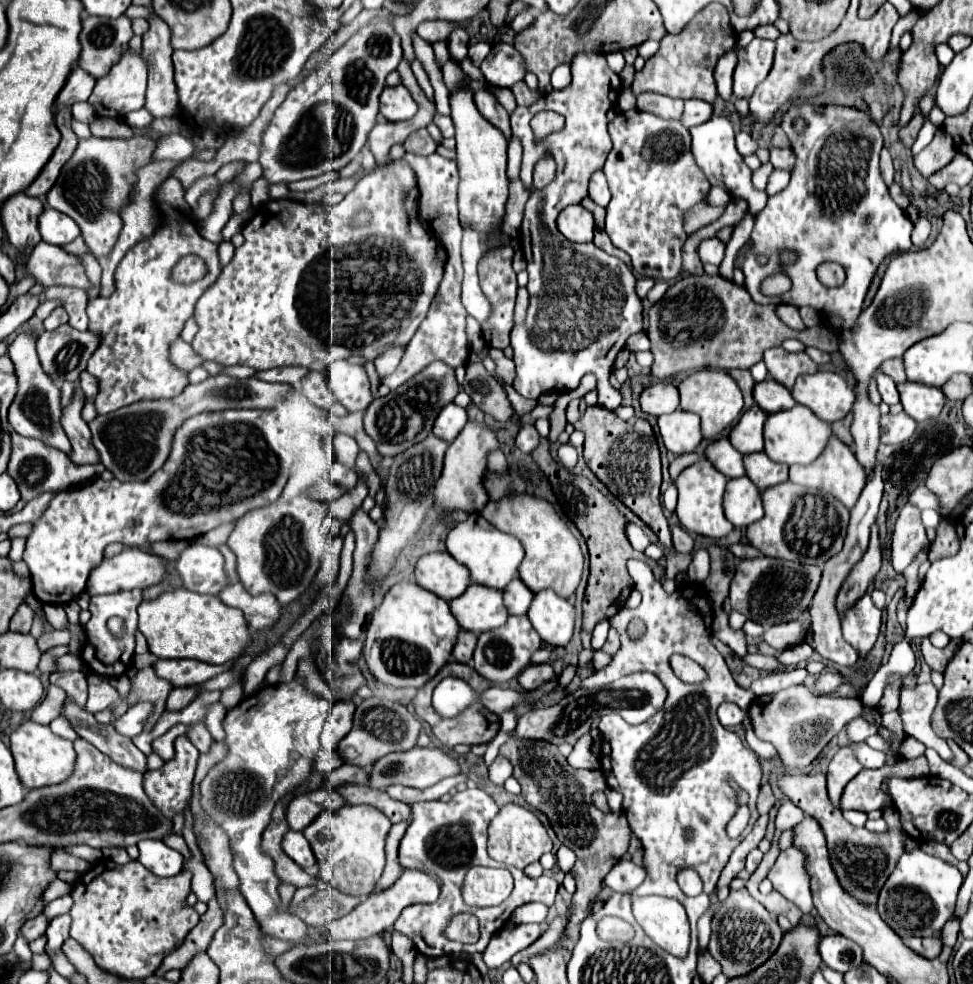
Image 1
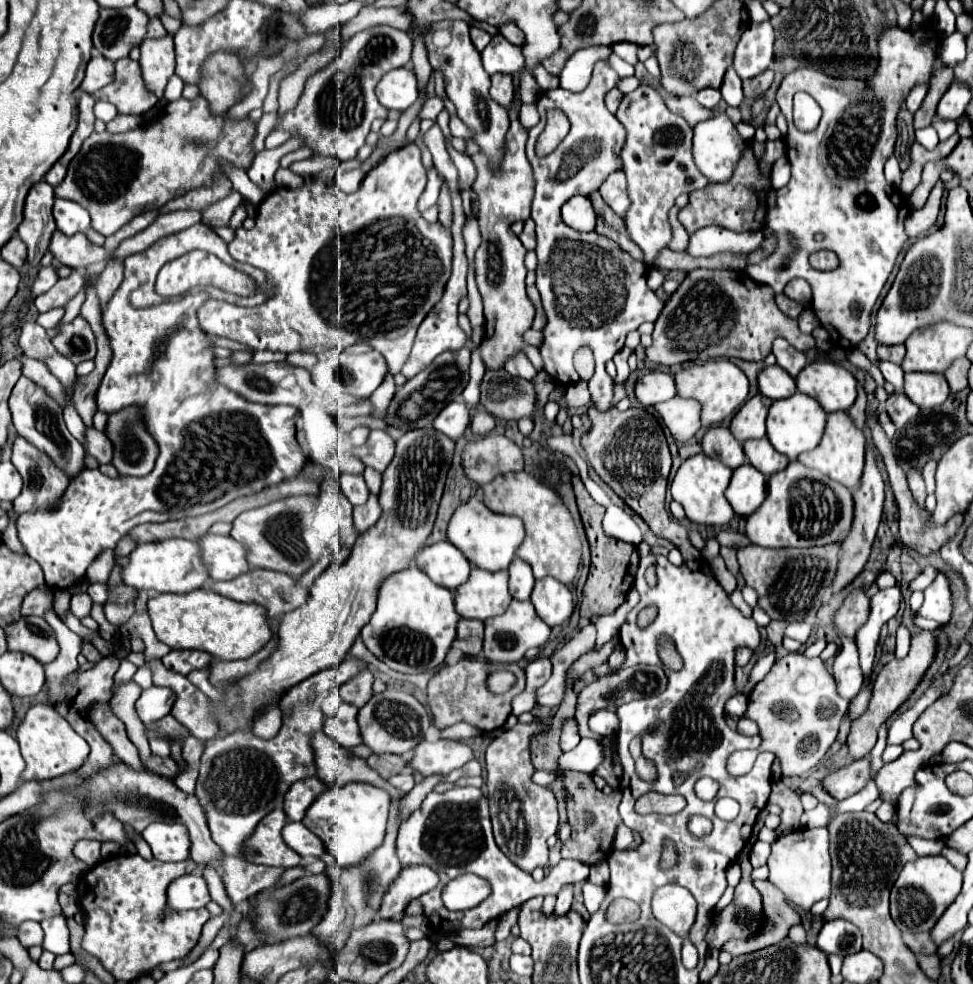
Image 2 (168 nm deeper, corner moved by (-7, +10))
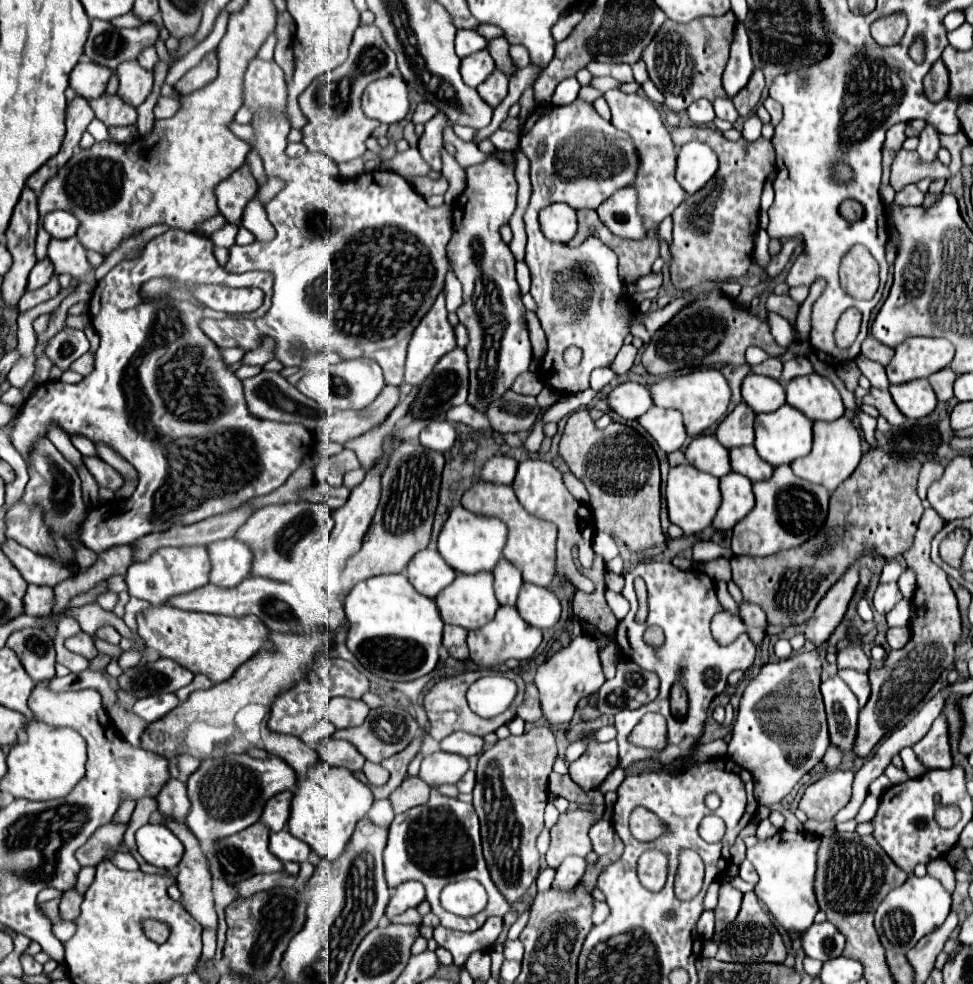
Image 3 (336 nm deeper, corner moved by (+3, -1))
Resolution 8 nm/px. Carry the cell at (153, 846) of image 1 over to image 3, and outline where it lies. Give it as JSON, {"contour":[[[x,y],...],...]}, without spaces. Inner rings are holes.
{"contour":[[[145,824],[137,830],[137,850],[147,864],[173,872],[183,856],[183,844],[163,824]]]}

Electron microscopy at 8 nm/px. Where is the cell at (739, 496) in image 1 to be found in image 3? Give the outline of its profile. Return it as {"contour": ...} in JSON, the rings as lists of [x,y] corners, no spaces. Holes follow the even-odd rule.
{"contour":[[[729,472],[727,476],[721,478],[721,496],[723,500],[713,520],[713,526],[717,530],[733,528],[755,506],[755,496],[751,492],[751,480],[737,472]]]}

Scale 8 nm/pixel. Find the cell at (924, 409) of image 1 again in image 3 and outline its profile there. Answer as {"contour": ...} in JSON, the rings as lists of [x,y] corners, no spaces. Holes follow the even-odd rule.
{"contour":[[[915,380],[899,386],[889,386],[889,392],[907,418],[923,418],[937,406],[937,396],[929,380]]]}

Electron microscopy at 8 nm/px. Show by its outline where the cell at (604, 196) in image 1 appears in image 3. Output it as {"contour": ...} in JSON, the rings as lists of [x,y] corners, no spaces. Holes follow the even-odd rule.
{"contour":[[[625,186],[617,190],[613,196],[609,196],[597,208],[597,214],[601,222],[617,236],[635,240],[647,236],[647,232],[643,232],[643,224],[637,214],[637,196],[631,186]]]}

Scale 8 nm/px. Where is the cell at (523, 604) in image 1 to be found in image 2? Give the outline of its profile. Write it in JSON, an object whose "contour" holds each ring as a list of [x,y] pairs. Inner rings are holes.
{"contour":[[[519,557],[513,559],[513,565],[509,565],[509,593],[513,599],[527,601],[533,591],[535,577],[531,573],[531,567],[521,561]]]}

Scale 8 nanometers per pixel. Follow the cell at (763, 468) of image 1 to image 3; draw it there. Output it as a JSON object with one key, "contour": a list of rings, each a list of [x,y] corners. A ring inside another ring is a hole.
{"contour":[[[739,446],[731,448],[731,468],[743,476],[747,476],[751,482],[769,480],[773,476],[773,466],[759,458],[755,446]]]}

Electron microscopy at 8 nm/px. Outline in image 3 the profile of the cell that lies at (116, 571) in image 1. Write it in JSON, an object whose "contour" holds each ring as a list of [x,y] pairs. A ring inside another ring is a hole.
{"contour":[[[185,546],[185,548],[159,548],[145,562],[135,562],[129,566],[125,582],[127,592],[135,598],[147,600],[153,606],[165,604],[169,598],[193,592],[209,582],[211,564],[207,560],[205,546]]]}

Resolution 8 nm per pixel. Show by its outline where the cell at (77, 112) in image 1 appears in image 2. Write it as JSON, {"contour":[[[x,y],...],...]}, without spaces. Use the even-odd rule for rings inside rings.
{"contour":[[[97,99],[97,103],[95,103],[95,117],[97,119],[101,119],[103,123],[109,123],[115,115],[117,115],[117,109],[111,103],[105,103],[105,101]]]}

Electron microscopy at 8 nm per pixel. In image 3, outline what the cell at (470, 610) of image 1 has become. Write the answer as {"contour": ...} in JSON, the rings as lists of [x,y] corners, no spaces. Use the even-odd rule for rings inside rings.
{"contour":[[[481,572],[481,574],[457,574],[455,582],[449,584],[437,598],[437,608],[441,612],[441,620],[445,624],[453,624],[453,626],[461,626],[465,630],[477,630],[483,624],[491,622],[499,604],[495,600],[493,594],[493,574],[491,572]]]}

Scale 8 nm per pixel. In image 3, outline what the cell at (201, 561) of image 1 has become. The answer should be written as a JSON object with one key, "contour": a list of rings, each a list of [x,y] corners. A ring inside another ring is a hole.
{"contour":[[[227,538],[213,542],[207,546],[207,552],[211,560],[211,572],[209,572],[211,584],[231,588],[247,578],[255,578],[253,563],[251,569],[251,550],[245,544],[239,544],[239,540]]]}

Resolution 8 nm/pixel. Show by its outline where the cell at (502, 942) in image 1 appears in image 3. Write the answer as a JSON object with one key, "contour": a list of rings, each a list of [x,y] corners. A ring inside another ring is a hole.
{"contour":[[[569,856],[559,868],[557,868],[557,874],[553,878],[553,884],[551,888],[557,890],[557,892],[569,892],[577,882],[579,878],[583,876],[587,864],[583,858],[575,858],[575,856]]]}

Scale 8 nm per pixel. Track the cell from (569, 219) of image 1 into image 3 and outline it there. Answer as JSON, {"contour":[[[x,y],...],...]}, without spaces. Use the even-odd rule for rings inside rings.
{"contour":[[[551,204],[539,214],[543,234],[551,242],[569,242],[577,234],[577,214],[567,204]]]}

